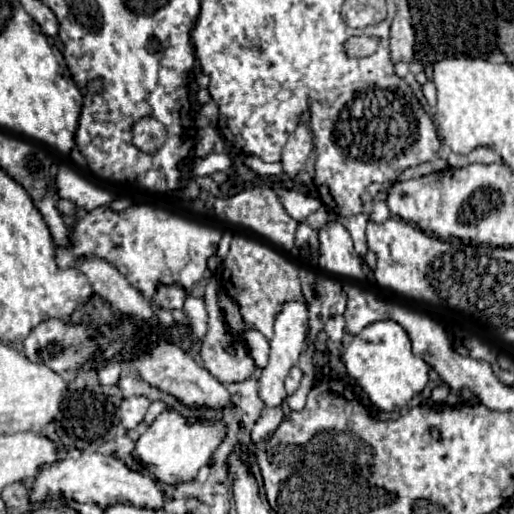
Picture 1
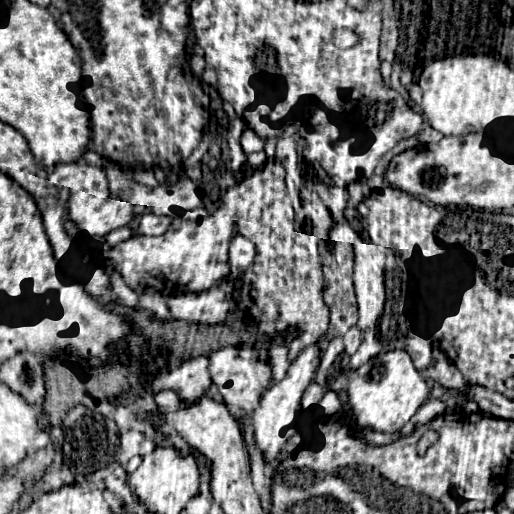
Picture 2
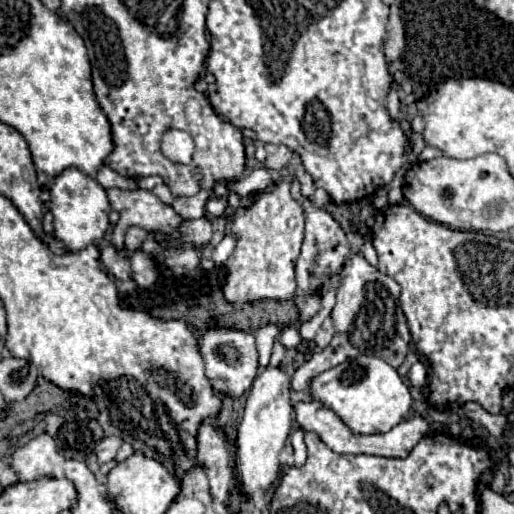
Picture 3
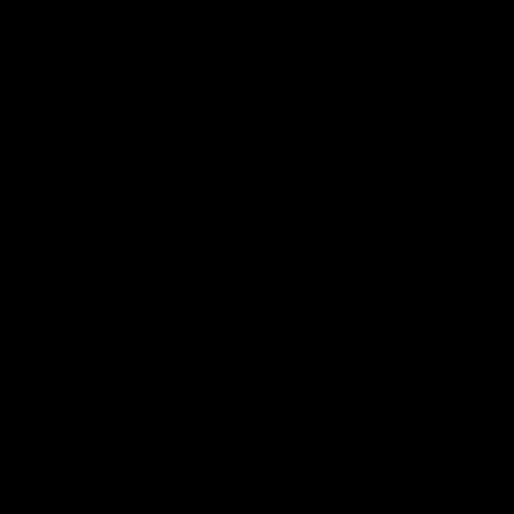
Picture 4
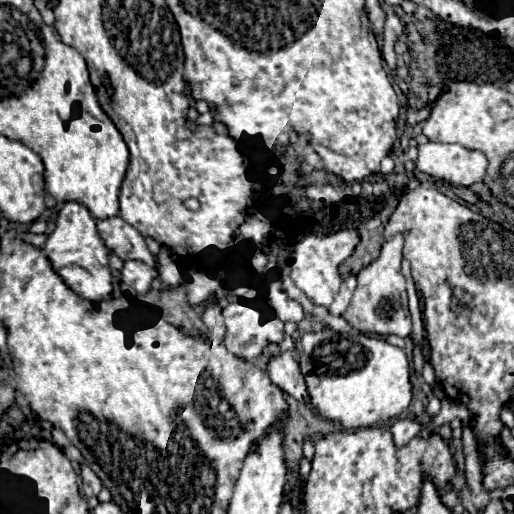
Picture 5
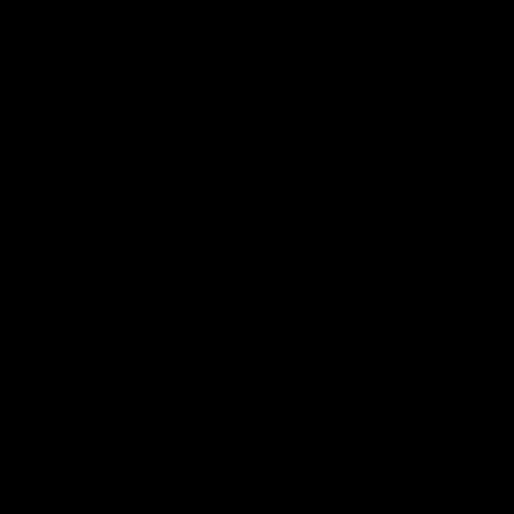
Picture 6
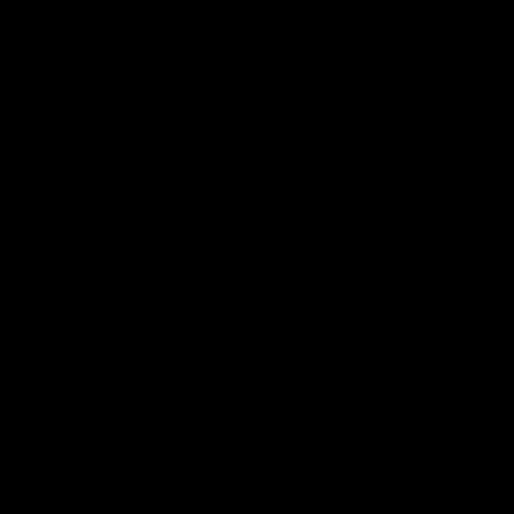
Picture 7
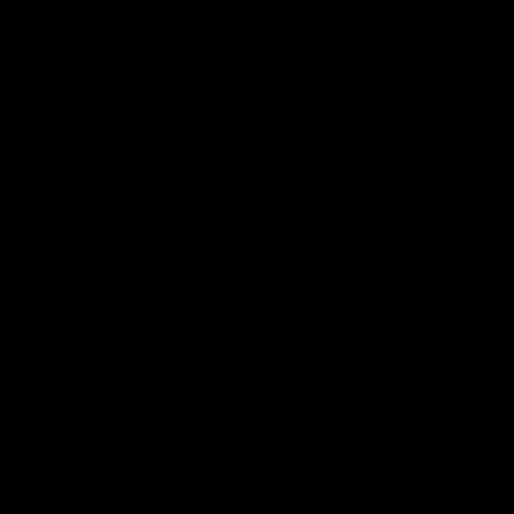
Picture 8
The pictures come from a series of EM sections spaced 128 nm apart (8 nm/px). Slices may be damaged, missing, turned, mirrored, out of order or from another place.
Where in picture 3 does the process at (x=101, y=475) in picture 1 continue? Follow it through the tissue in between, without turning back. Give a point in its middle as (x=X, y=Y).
(x=23, y=508)

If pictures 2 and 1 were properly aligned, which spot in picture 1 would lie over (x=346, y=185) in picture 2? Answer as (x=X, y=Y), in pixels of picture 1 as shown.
(x=352, y=214)

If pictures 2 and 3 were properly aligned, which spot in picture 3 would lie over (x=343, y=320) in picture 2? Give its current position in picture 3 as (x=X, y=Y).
(x=314, y=317)

